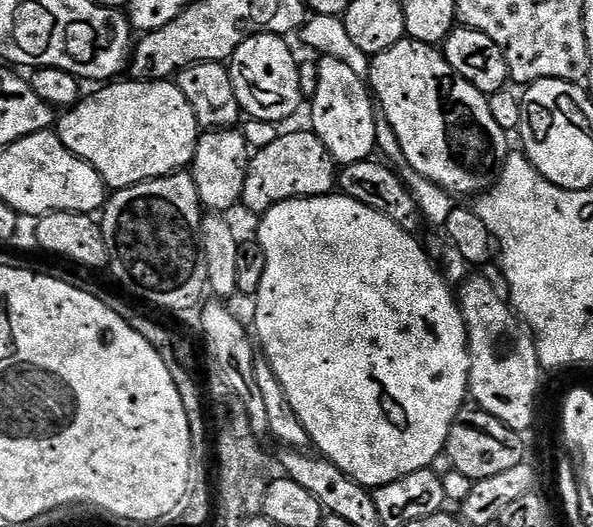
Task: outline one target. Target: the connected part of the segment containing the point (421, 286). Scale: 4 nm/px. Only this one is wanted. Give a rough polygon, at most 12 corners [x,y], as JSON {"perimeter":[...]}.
{"perimeter":[[261,214],[252,329],[313,448],[431,468],[470,334],[423,242]]}

